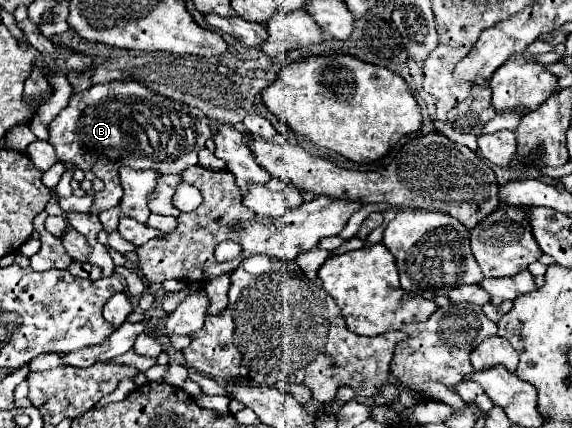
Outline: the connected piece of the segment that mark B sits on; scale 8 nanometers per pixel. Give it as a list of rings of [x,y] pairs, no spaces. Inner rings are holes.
[[[134,79],[124,81],[112,81],[112,83],[100,83],[94,85],[82,93],[74,93],[70,97],[70,103],[66,109],[60,111],[60,115],[50,123],[50,139],[52,147],[56,149],[60,159],[76,159],[78,165],[86,171],[92,171],[98,179],[104,181],[104,191],[94,193],[94,203],[88,213],[66,213],[66,221],[86,237],[90,243],[90,263],[102,267],[104,277],[108,277],[114,271],[112,257],[108,255],[106,247],[98,243],[100,233],[100,221],[98,215],[106,209],[112,209],[120,203],[122,197],[122,185],[118,177],[118,169],[122,165],[130,165],[132,169],[154,169],[158,173],[182,173],[184,169],[198,165],[198,151],[204,149],[206,141],[212,137],[210,123],[202,111],[196,107],[188,107],[184,103],[174,103],[166,97],[154,95],[154,91],[146,89],[142,83]],[[166,105],[166,115],[172,119],[174,135],[178,137],[176,147],[152,147],[144,123],[150,117],[150,111],[156,111],[156,107]]]

